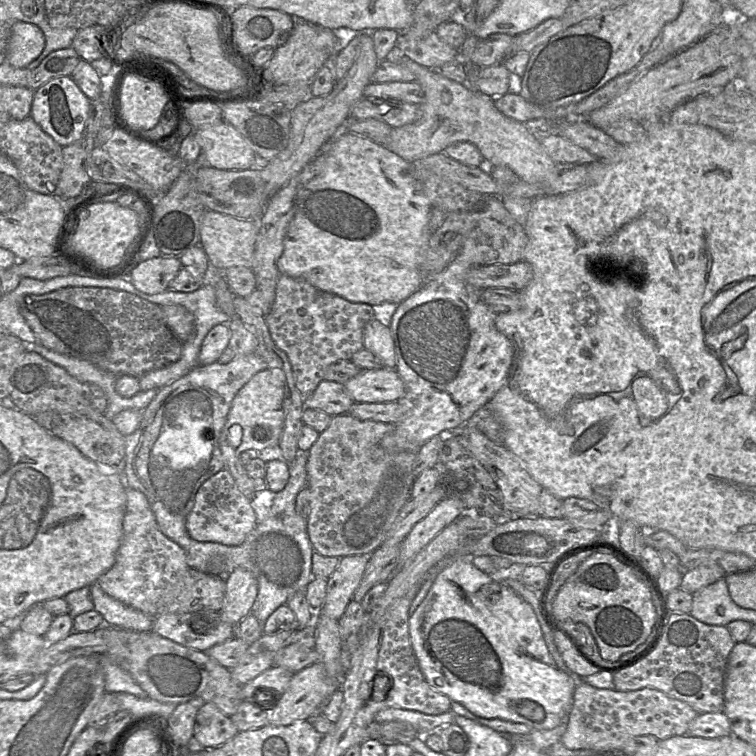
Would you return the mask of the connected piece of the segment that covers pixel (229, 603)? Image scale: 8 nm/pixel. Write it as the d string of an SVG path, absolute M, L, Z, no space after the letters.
M244 568L234 569L224 579L226 591L219 614L223 621L236 626L251 613L258 594L258 583Z

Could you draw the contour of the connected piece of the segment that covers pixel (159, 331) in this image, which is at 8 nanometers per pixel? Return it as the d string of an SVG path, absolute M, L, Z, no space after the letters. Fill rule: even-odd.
M67 287L42 295L27 295L20 312L35 333L38 343L54 352L87 361L115 376L143 375L177 362L183 343L167 326L161 307L126 291L103 287Z

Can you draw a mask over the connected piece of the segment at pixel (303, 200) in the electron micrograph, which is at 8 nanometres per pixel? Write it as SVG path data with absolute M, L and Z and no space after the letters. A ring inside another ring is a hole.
M345 124L344 129L330 142L327 142L312 160L312 170L314 171L314 176L298 191L296 196L295 213L284 239L283 253L277 264L280 275L303 278L321 291L340 296L349 302L365 303L371 306L384 302L400 304L415 293L423 285L422 265L429 249L429 220L432 205L421 184L414 177L411 163L381 144L350 133L347 131Z

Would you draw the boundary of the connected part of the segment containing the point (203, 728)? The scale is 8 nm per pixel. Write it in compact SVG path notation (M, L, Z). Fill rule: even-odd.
M206 702L199 710L195 718L193 739L194 746L191 748L215 748L239 733L231 718L225 715L214 704Z

